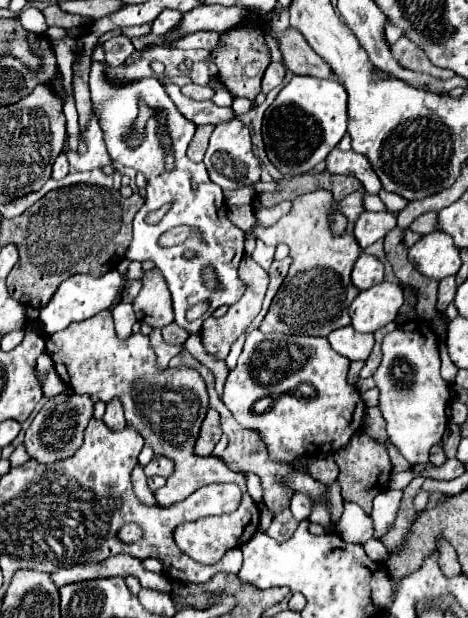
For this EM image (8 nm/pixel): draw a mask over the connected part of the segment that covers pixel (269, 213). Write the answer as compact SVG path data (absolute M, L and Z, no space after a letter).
M285 200L285 202L281 202L281 204L277 204L277 206L261 208L261 210L257 210L255 214L257 214L257 220L259 220L263 226L269 226L269 224L275 224L275 222L277 222L281 216L285 216L289 210L291 210L291 202Z

